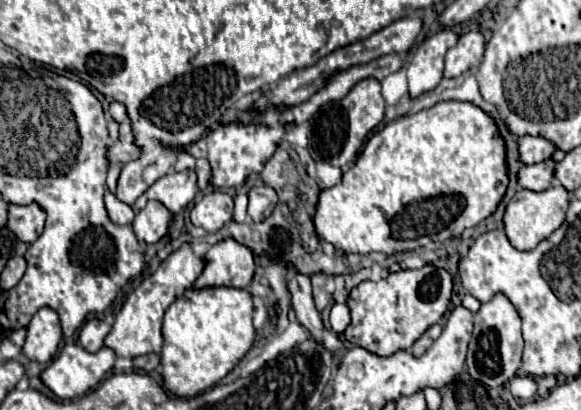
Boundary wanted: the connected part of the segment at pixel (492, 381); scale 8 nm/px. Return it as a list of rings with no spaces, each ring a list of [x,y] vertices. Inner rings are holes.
[[[496,293],[488,303],[484,303],[474,315],[474,333],[468,347],[468,371],[470,377],[482,385],[498,387],[508,383],[516,373],[518,365],[522,365],[522,331],[518,309],[510,305],[510,299],[504,293]]]

